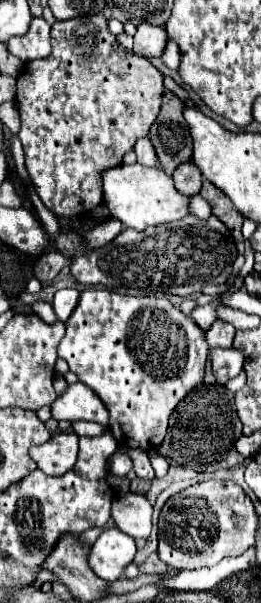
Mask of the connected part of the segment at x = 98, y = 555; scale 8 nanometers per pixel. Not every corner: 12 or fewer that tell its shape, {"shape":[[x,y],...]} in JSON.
{"shape":[[117,527],[99,535],[89,567],[115,581],[135,557],[135,541]]}

